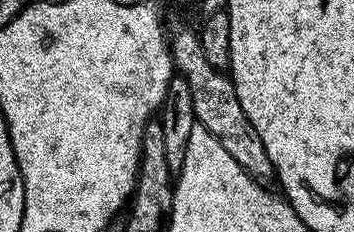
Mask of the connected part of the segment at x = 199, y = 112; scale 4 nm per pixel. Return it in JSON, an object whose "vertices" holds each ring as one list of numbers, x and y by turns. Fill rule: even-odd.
{"vertices":[[178,30,168,38,170,55,174,61,174,69,188,82,192,88,192,108,196,122,203,125,220,140,224,148,240,164,240,168,248,171,252,177,259,180,274,178,274,165,268,160,268,152,264,152,264,143,256,136,256,128,252,128,252,120,244,116,244,108,240,108,240,96,236,96,233,81,223,71,212,68,204,56,204,48,200,48,200,40,195,31]]}

